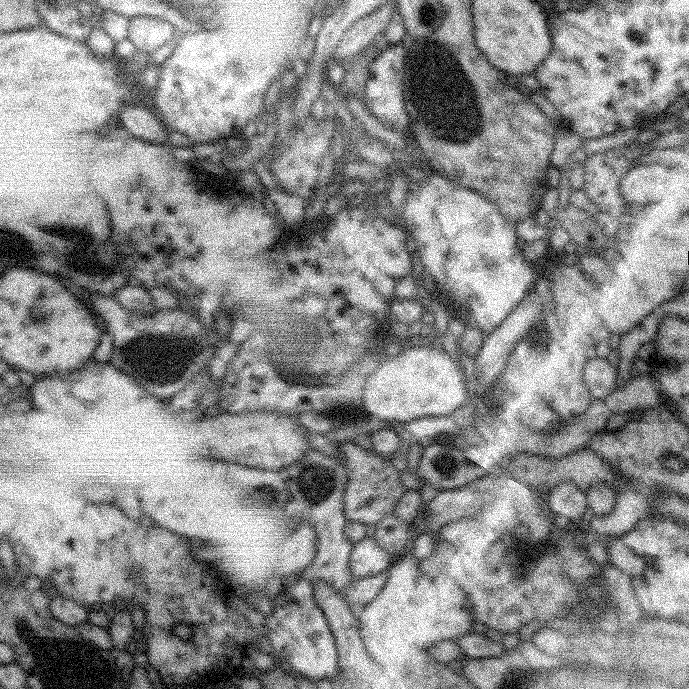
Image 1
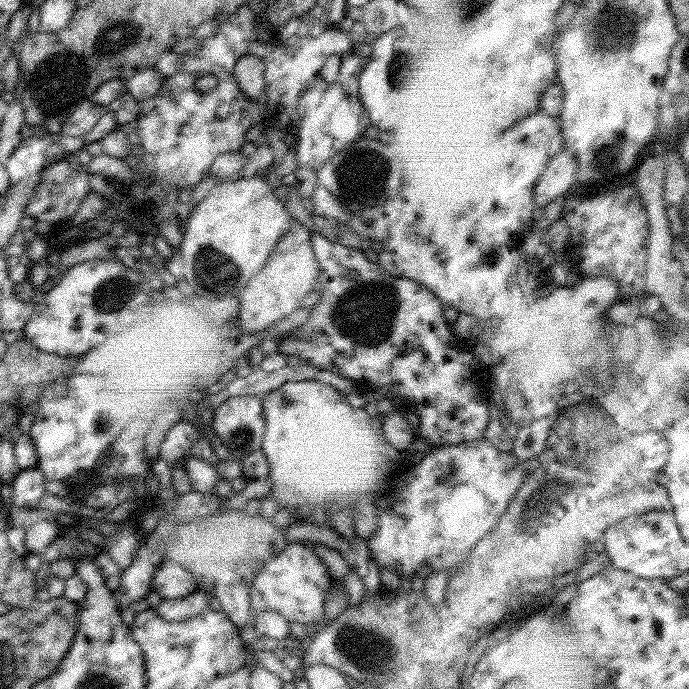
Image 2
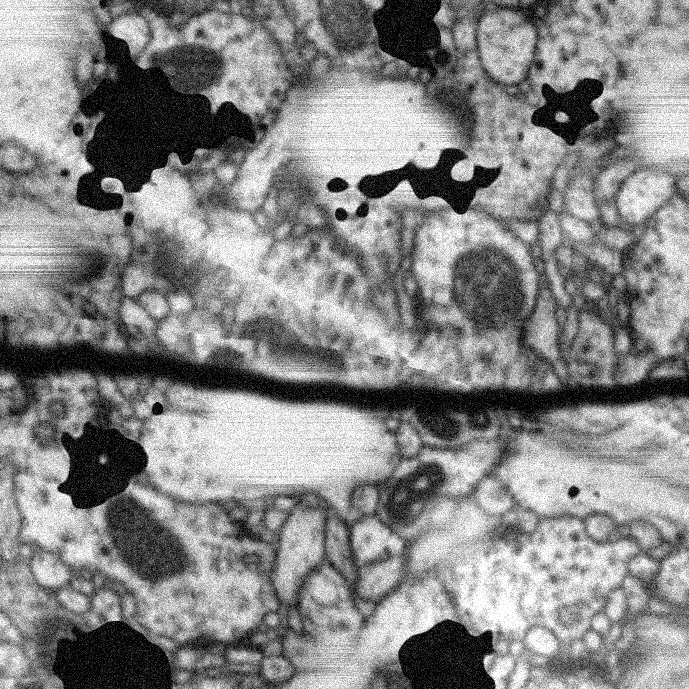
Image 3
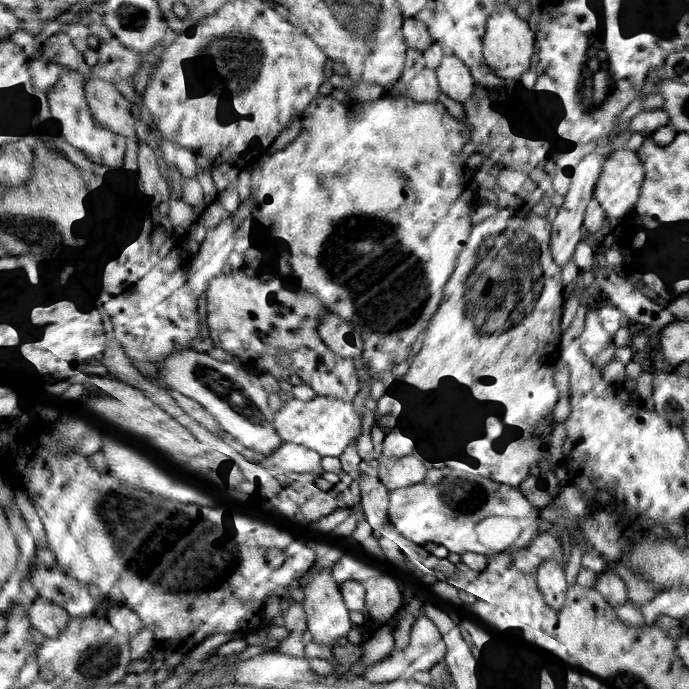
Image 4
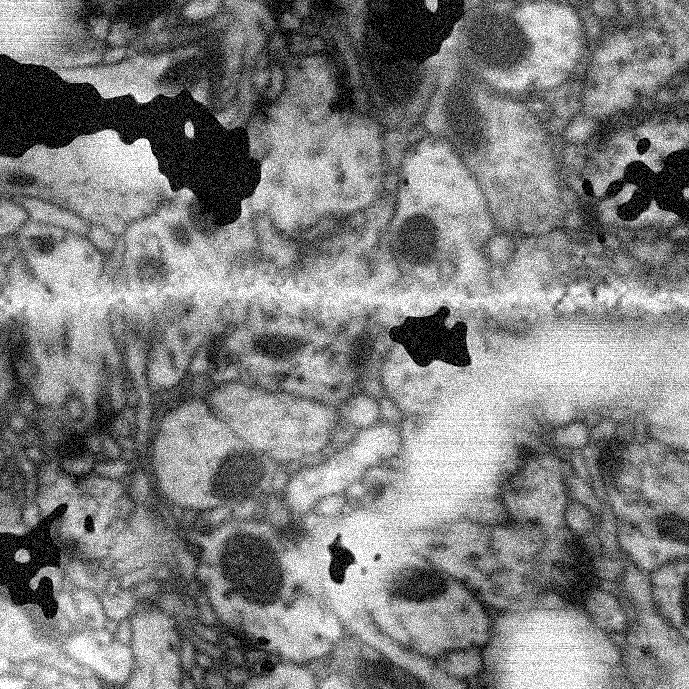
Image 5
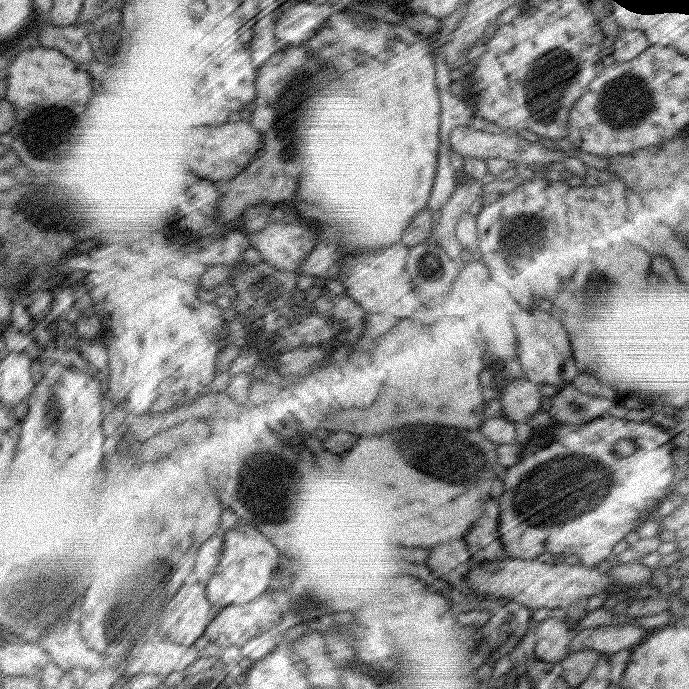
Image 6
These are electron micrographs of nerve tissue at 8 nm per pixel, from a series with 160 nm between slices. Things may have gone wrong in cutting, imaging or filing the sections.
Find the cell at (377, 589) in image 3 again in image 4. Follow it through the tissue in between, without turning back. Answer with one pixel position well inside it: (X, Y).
(382, 596)

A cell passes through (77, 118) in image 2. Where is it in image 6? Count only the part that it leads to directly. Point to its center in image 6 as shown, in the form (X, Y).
(553, 639)

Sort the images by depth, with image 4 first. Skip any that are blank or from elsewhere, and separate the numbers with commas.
4, 3, 1, 2, 5, 6

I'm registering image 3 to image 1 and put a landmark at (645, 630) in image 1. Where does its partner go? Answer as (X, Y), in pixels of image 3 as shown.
(634, 619)

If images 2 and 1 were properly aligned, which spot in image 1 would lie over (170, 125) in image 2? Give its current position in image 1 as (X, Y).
(108, 559)

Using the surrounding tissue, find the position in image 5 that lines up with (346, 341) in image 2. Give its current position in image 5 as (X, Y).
(311, 363)

